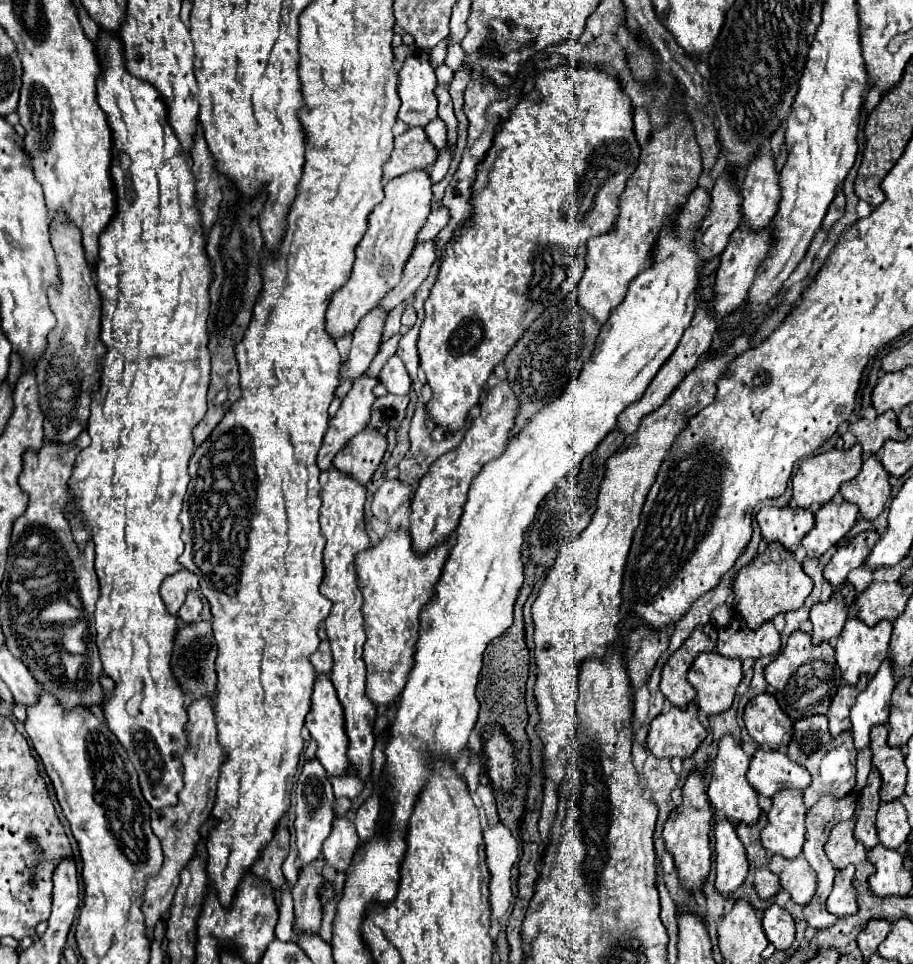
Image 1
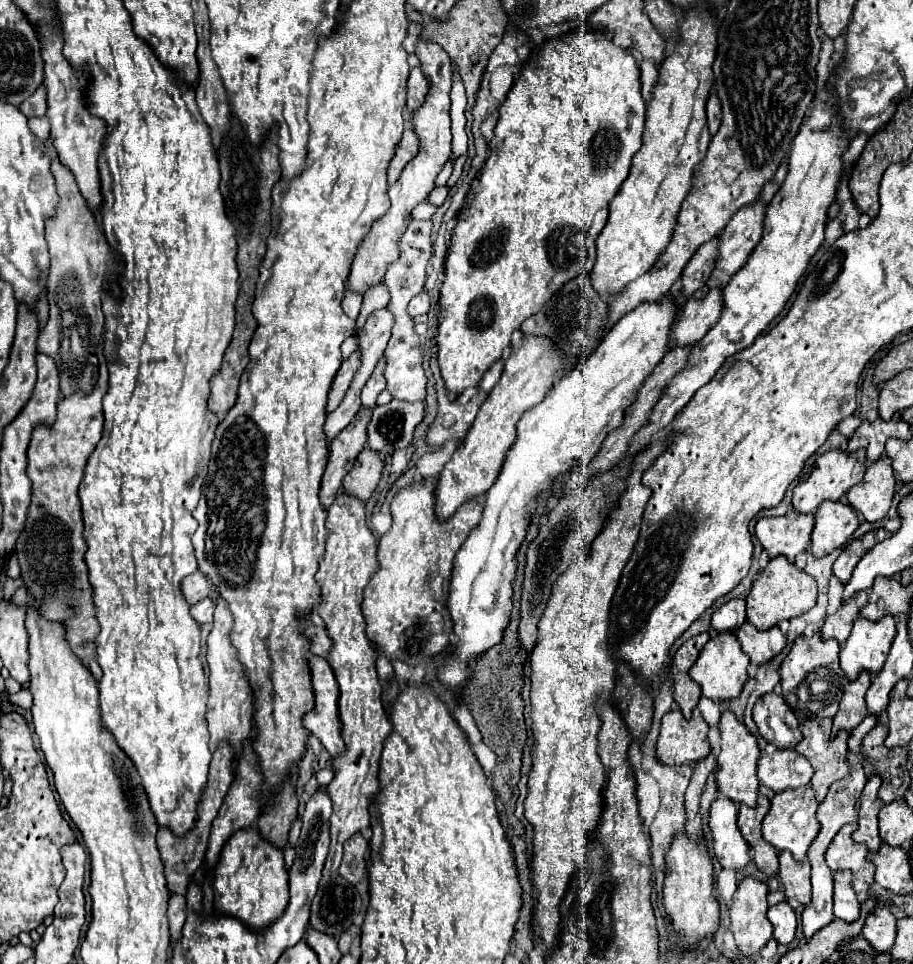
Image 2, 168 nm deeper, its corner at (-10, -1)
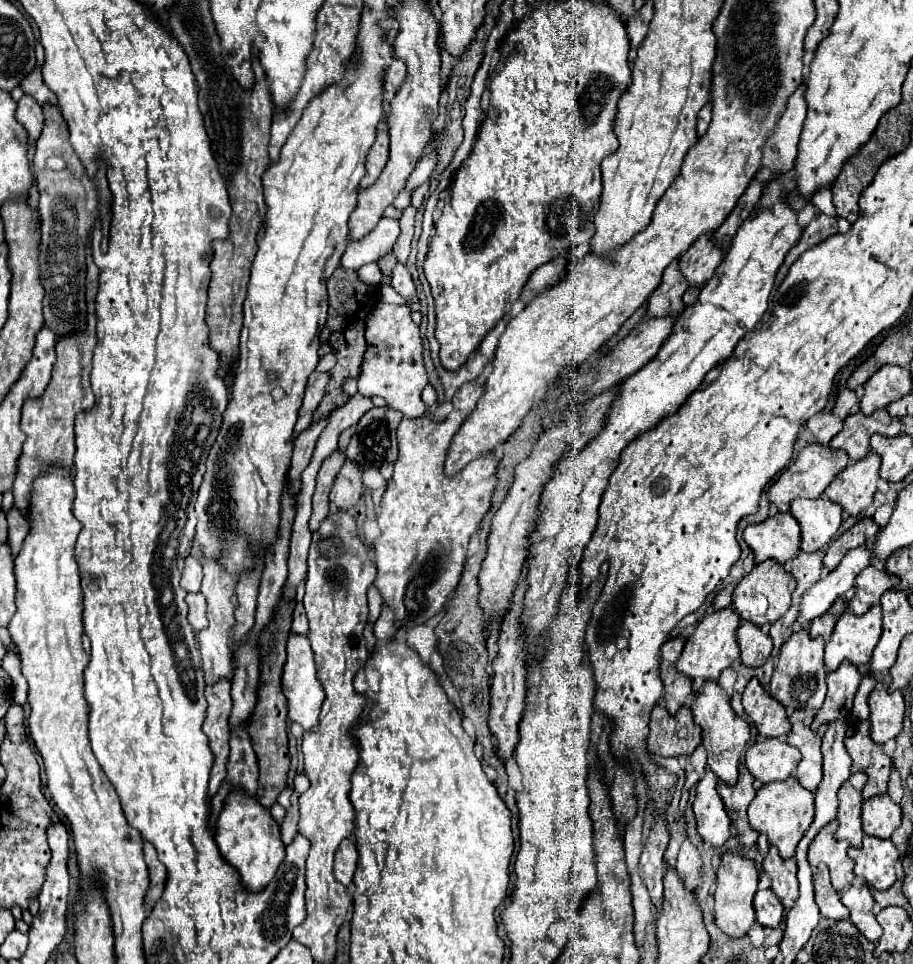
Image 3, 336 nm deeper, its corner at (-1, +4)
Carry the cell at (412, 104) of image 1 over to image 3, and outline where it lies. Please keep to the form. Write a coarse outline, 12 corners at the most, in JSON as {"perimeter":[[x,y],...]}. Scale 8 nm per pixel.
{"perimeter":[[393,59],[383,71],[383,91],[397,93],[405,81],[405,63]]}

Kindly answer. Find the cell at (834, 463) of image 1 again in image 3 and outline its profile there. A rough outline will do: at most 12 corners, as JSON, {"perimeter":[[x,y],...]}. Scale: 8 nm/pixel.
{"perimeter":[[807,445],[767,489],[779,511],[817,499],[847,467],[841,449]]}

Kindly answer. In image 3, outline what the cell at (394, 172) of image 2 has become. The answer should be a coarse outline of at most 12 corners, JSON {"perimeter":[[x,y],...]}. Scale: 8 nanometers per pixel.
{"perimeter":[[377,127],[377,139],[365,159],[359,191],[377,181],[389,157],[387,127]]}

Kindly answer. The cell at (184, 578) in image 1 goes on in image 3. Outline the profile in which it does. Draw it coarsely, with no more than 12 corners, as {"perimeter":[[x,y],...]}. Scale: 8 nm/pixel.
{"perimeter":[[193,555],[185,559],[181,587],[197,593],[203,581],[201,565]]}

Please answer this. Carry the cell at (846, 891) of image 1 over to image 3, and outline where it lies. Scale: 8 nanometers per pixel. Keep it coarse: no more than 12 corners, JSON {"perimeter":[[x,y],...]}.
{"perimeter":[[829,869],[813,873],[815,903],[825,919],[847,919],[849,909],[833,891]]}

